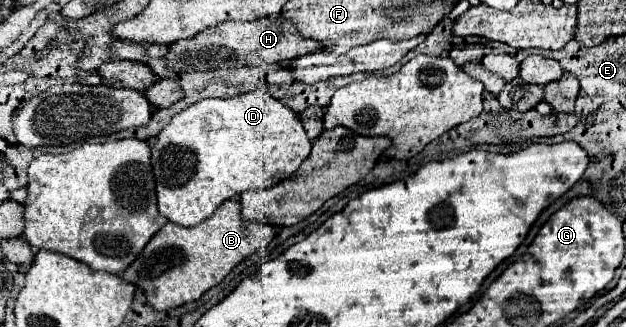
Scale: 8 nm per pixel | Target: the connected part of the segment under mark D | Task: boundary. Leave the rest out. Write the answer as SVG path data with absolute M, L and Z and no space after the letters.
M251 91L229 99L205 99L173 115L171 123L153 139L151 167L159 213L181 227L193 227L213 215L213 211L233 195L247 189L269 189L291 177L303 159L311 153L311 141L305 135L301 119L267 91Z

